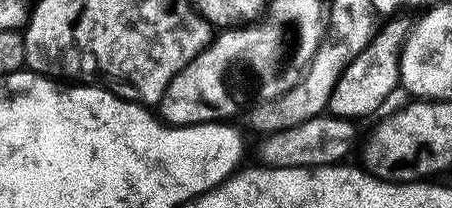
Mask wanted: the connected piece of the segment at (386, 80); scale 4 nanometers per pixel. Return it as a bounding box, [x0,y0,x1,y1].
[328,18,410,118]

